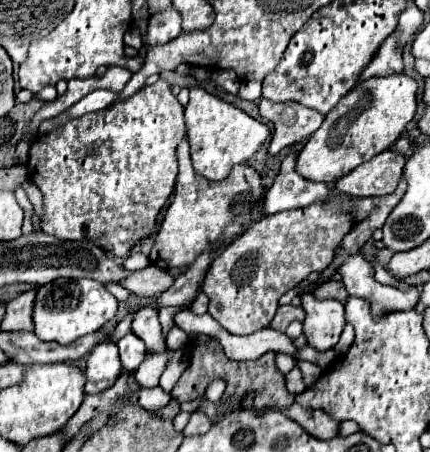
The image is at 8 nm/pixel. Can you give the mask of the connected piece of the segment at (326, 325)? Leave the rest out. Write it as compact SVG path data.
M303 293L300 299L307 313L303 321L303 335L307 337L307 343L317 351L333 349L345 325L343 303L335 299L319 301L311 293Z

